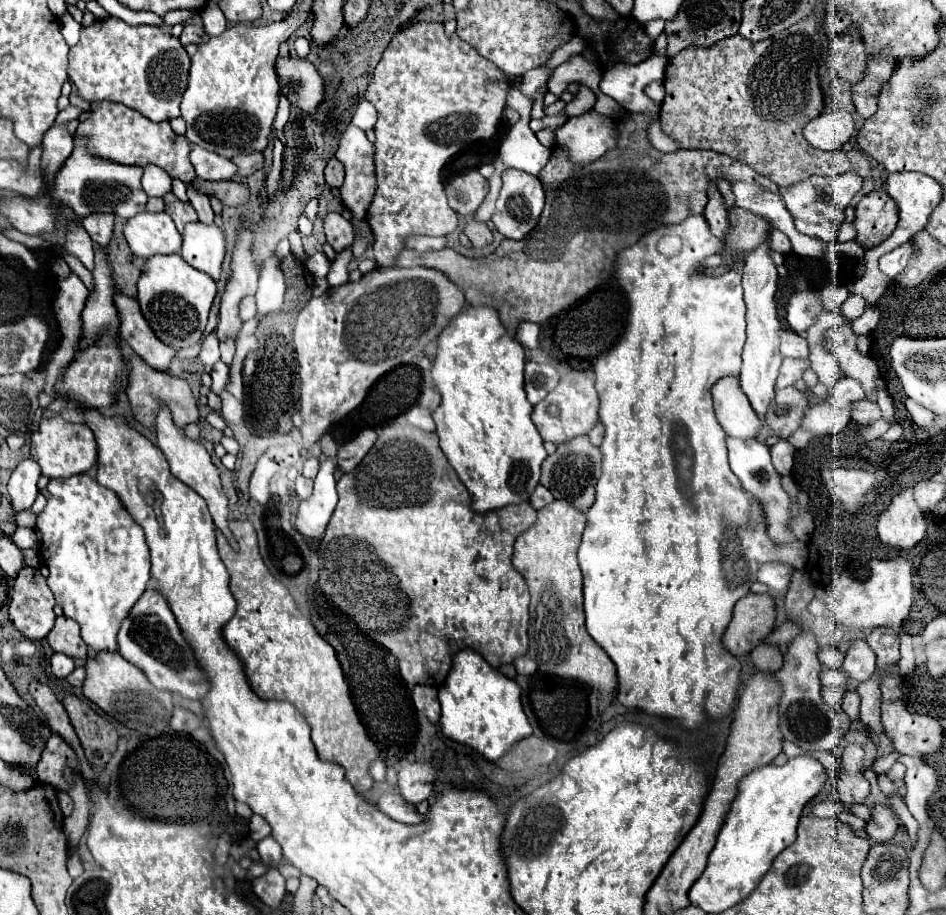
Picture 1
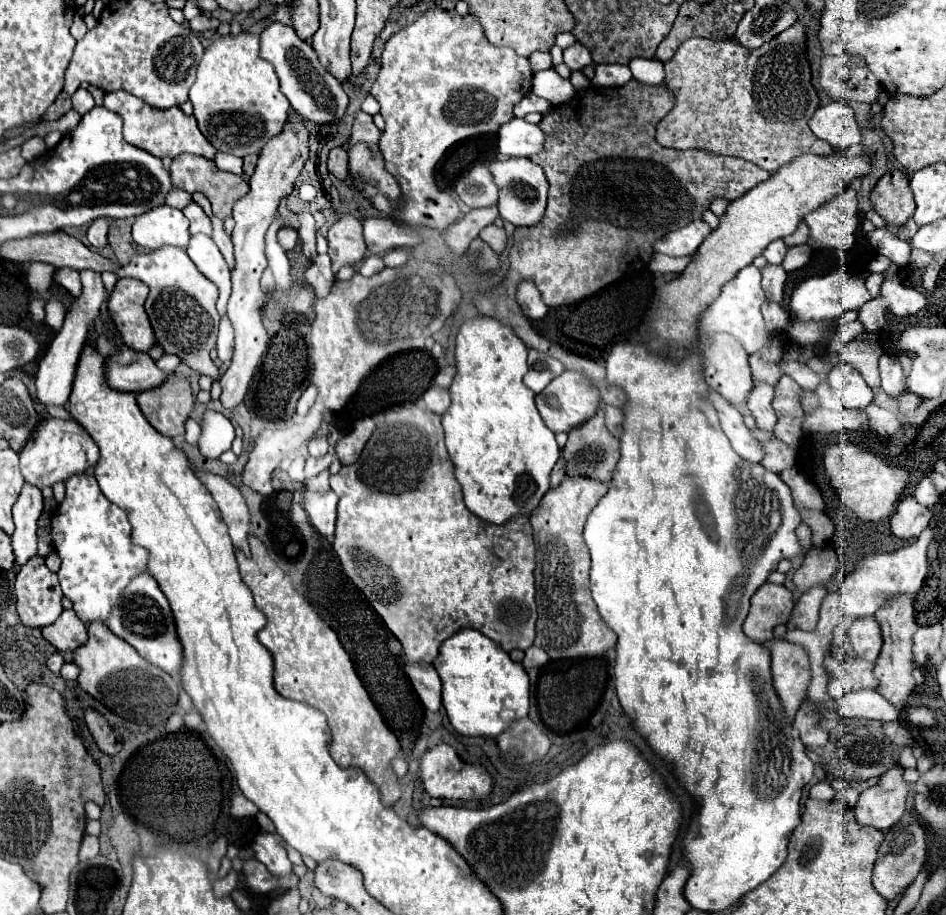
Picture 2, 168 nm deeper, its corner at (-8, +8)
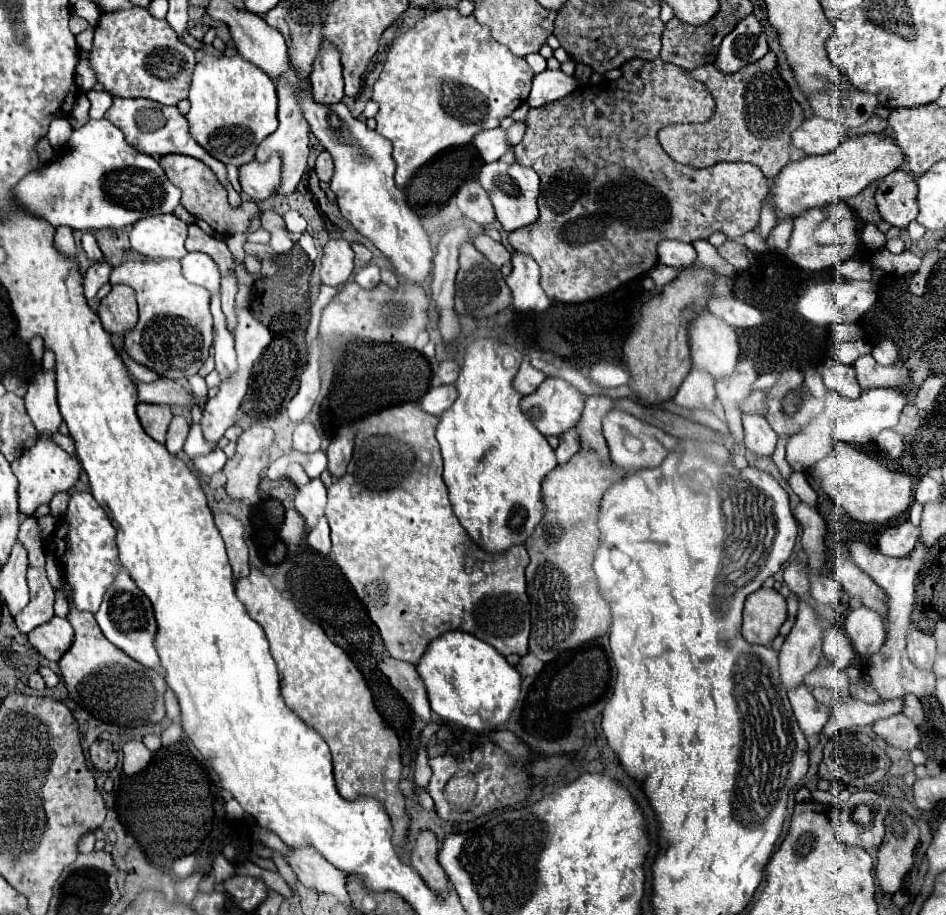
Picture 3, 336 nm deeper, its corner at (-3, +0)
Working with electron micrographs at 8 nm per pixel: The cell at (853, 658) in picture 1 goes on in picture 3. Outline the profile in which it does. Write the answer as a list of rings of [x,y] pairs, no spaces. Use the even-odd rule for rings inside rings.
[[[866,607],[850,611],[844,629],[852,641],[856,655],[860,657],[874,655],[884,645],[886,639],[886,627],[882,617]]]

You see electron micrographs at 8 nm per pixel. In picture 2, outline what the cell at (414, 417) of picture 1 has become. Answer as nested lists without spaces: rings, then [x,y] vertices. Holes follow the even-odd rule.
[[[431,387],[431,389],[425,391],[423,401],[425,401],[427,409],[431,409],[437,415],[443,415],[447,411],[447,407],[451,405],[451,395],[449,395],[449,389]]]

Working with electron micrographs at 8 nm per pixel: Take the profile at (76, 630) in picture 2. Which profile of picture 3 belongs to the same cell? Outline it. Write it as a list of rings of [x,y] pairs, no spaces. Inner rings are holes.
[[[54,617],[46,625],[30,631],[28,641],[48,661],[60,661],[60,657],[70,649],[74,641],[74,631],[68,619]]]

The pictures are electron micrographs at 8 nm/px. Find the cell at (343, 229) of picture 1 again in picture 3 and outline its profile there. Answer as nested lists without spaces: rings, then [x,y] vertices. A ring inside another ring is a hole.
[[[332,239],[324,245],[320,279],[324,285],[340,287],[348,281],[354,269],[354,251],[348,241]]]

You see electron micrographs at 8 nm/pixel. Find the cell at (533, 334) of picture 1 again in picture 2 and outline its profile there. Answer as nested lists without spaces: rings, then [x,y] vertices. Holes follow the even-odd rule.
[[[521,281],[517,285],[515,299],[527,319],[543,319],[547,315],[547,305],[543,303],[541,293],[533,281]]]

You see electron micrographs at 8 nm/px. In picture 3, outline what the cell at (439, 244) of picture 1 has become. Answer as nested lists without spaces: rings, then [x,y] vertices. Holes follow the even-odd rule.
[[[352,243],[352,249],[354,249],[354,253],[356,253],[356,257],[354,257],[356,267],[364,267],[364,265],[370,263],[372,253],[370,253],[370,249],[368,249],[366,245],[362,245],[362,243]]]

